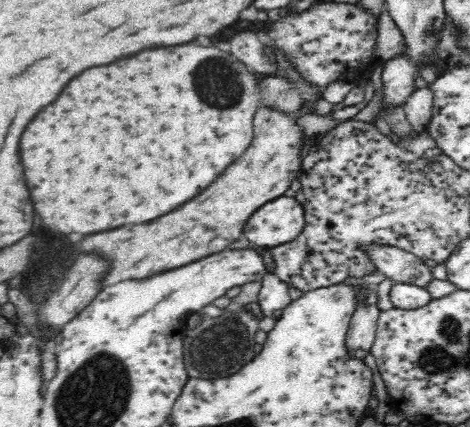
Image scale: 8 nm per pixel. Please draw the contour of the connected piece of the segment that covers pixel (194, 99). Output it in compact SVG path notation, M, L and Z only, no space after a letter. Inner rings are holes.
M198 42L144 50L132 58L124 58L114 64L98 66L98 68L90 68L90 70L82 72L80 76L76 76L76 80L70 82L70 86L64 92L60 92L60 96L48 108L44 108L44 112L40 112L32 120L32 124L28 124L28 128L20 140L20 156L22 156L22 164L24 164L26 184L30 188L34 208L40 214L42 222L48 228L62 232L62 234L70 234L70 232L94 234L94 232L114 230L124 224L150 222L158 216L164 216L164 214L176 210L186 200L192 200L202 190L206 190L250 146L254 130L252 118L261 102L256 95L260 79L259 75L250 71L230 52L202 46Z

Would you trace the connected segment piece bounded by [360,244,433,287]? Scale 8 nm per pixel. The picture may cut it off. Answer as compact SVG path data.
M362 244L360 249L368 255L376 270L398 283L424 287L433 279L430 267L415 254L380 244Z

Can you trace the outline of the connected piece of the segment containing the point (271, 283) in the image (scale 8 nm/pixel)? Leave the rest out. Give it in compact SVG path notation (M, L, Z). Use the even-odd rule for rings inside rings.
M267 273L261 281L257 304L263 316L272 317L274 310L283 311L292 302L288 295L290 286L274 273Z

